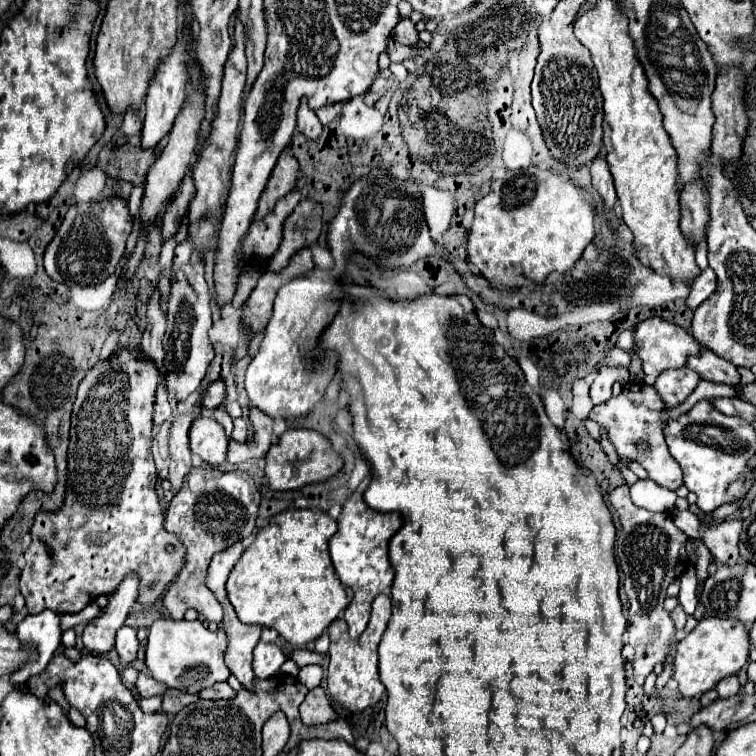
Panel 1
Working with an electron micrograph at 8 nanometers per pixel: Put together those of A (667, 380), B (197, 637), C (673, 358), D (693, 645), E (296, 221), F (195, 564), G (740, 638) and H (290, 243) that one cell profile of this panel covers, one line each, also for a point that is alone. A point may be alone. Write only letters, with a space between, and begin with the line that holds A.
A
B
C
D G
E H
F

